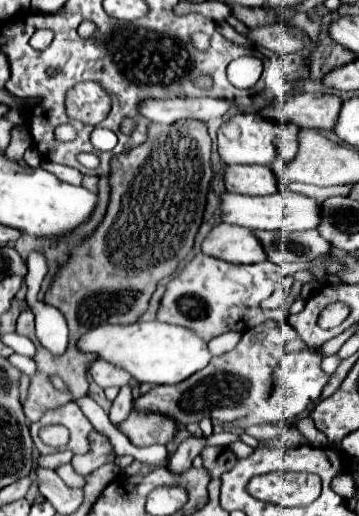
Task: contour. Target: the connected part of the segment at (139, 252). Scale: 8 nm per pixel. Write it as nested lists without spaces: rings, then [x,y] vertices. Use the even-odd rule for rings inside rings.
[[[182,119],[172,125],[148,125],[148,139],[126,151],[120,153],[118,157],[112,157],[110,163],[110,201],[106,215],[102,223],[96,227],[96,231],[80,241],[76,249],[72,251],[72,257],[68,259],[66,265],[62,265],[52,283],[50,289],[44,295],[44,303],[56,307],[68,323],[70,329],[70,339],[68,339],[68,349],[62,355],[52,355],[46,351],[36,335],[34,335],[34,313],[32,309],[24,309],[18,317],[16,333],[28,337],[36,345],[36,355],[32,357],[36,363],[36,373],[30,377],[28,385],[28,397],[22,401],[22,409],[28,421],[38,421],[40,415],[46,409],[60,407],[68,401],[76,401],[88,393],[88,375],[86,367],[88,363],[96,361],[92,355],[82,355],[76,351],[76,341],[80,339],[82,333],[86,333],[92,327],[98,327],[100,323],[136,323],[140,315],[146,311],[148,301],[152,293],[156,291],[156,285],[162,277],[168,277],[174,273],[178,263],[188,255],[188,251],[194,245],[194,237],[198,233],[198,227],[202,223],[202,211],[206,205],[206,193],[210,187],[212,179],[212,169],[210,169],[210,137],[206,131],[206,123],[198,119]],[[48,375],[58,375],[70,393],[62,393],[48,383]]]

